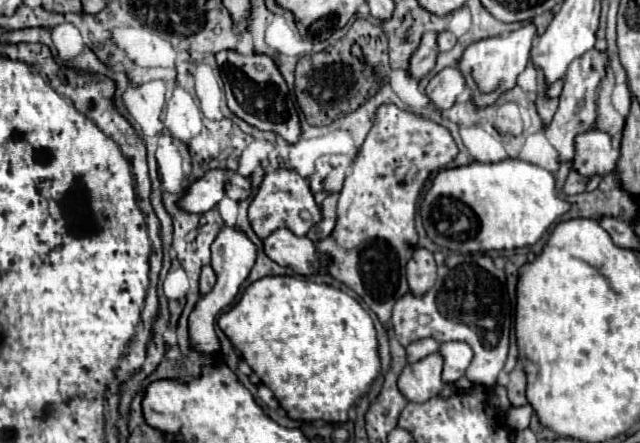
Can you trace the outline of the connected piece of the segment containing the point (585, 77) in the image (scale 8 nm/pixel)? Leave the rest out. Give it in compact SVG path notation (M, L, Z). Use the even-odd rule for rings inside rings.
M589 50L585 52L581 58L577 58L565 76L565 84L563 84L563 92L559 96L559 108L553 116L553 122L545 128L545 136L549 138L549 142L559 150L559 158L561 162L567 162L573 158L575 154L575 138L583 132L589 132L595 128L595 118L597 118L597 88L607 72L607 64L609 64L609 54L601 52L601 50Z

